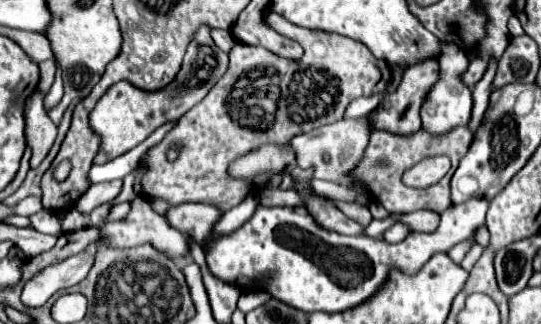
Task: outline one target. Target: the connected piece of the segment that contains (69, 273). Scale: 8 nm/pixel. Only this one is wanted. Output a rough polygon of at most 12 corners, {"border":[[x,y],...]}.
{"border":[[95,247],[47,267],[25,285],[21,301],[43,305],[57,289],[79,283]]}

